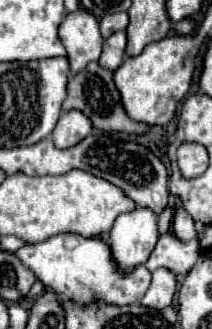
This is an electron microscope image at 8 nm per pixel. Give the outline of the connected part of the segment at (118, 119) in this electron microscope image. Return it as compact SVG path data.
M91 62L81 74L75 74L75 76L69 78L67 98L63 102L63 112L69 112L69 110L83 112L91 120L93 128L97 128L101 132L125 132L125 134L135 134L135 136L141 136L141 134L149 132L147 124L135 122L127 116L123 104L121 104L119 90L113 82L113 70L101 68L97 62Z

